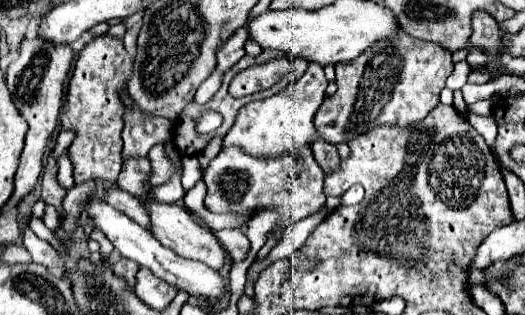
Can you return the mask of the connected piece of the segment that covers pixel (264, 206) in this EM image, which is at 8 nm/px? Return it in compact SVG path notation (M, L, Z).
M304 147L295 152L296 158L292 156L284 156L282 160L258 160L252 156L246 156L242 152L238 152L238 148L228 148L222 150L208 166L208 170L204 172L204 182L208 186L208 196L206 196L206 208L210 212L216 214L248 214L254 216L258 212L264 210L276 210L280 214L278 218L278 230L272 230L270 234L276 236L278 240L282 238L282 230L306 216L312 216L316 212L320 212L326 204L326 194L324 194L324 172L322 168L316 164L311 147Z

